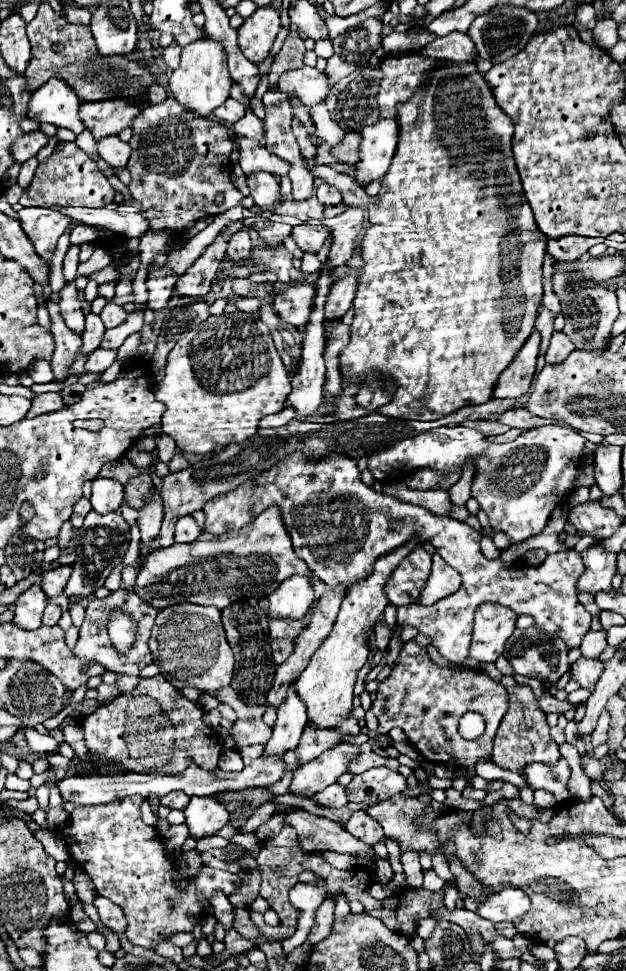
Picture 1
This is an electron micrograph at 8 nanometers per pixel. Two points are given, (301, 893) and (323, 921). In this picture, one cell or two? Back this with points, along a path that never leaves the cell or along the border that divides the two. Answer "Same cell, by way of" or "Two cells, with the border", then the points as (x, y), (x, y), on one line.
Two cells, with the border (307, 941), (308, 934), (310, 934), (310, 930), (314, 926), (316, 912), (322, 905), (322, 902), (327, 899)

